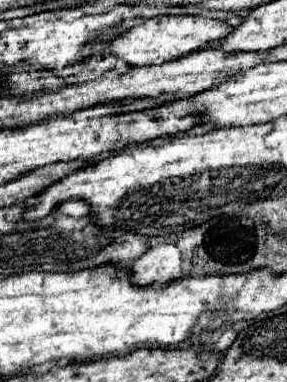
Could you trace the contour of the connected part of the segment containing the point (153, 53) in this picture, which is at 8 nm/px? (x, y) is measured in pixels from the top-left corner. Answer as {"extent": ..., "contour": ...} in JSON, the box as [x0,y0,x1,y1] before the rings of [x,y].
{"extent":[111,16,231,66],"contour":[[[161,16],[151,18],[141,26],[121,34],[111,42],[111,52],[133,66],[151,66],[151,64],[165,64],[169,60],[177,60],[187,56],[189,52],[203,50],[213,42],[223,40],[231,32],[231,26],[223,20],[203,18],[203,16]]]}

